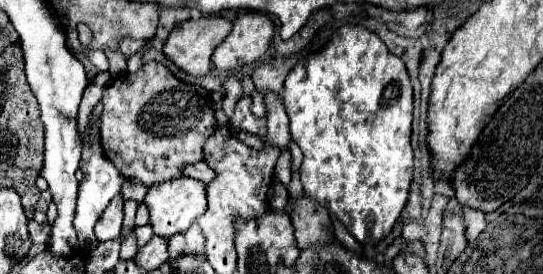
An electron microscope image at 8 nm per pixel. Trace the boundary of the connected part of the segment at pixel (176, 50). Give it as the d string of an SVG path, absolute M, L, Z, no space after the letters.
M201 16L199 20L185 20L171 30L171 36L165 40L163 54L175 62L183 72L191 76L203 76L211 70L211 54L221 44L221 40L231 32L231 22L221 16Z

